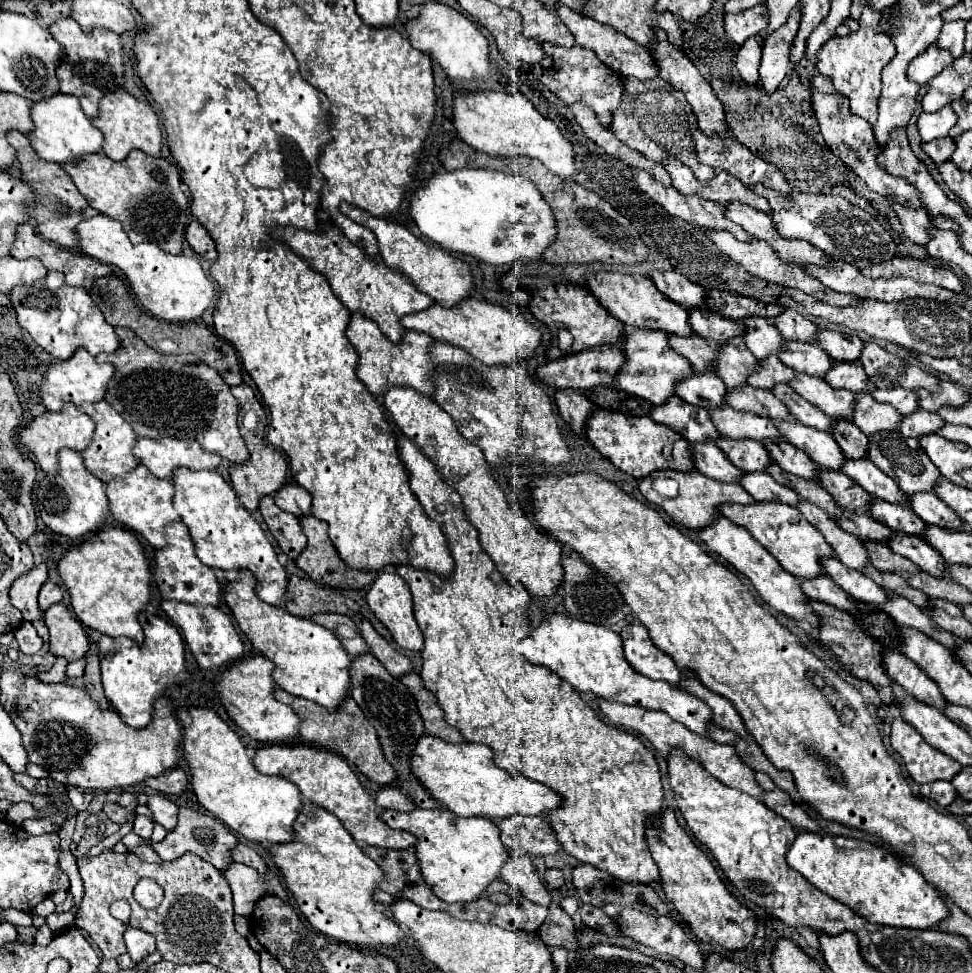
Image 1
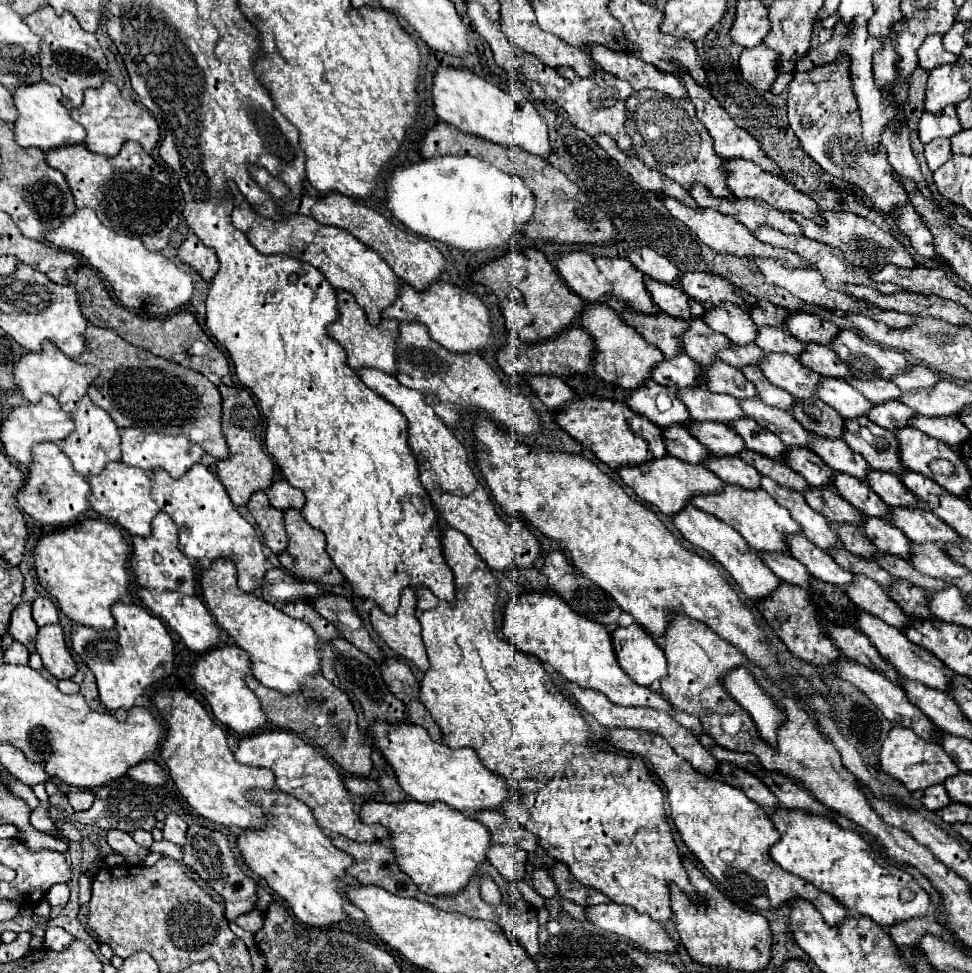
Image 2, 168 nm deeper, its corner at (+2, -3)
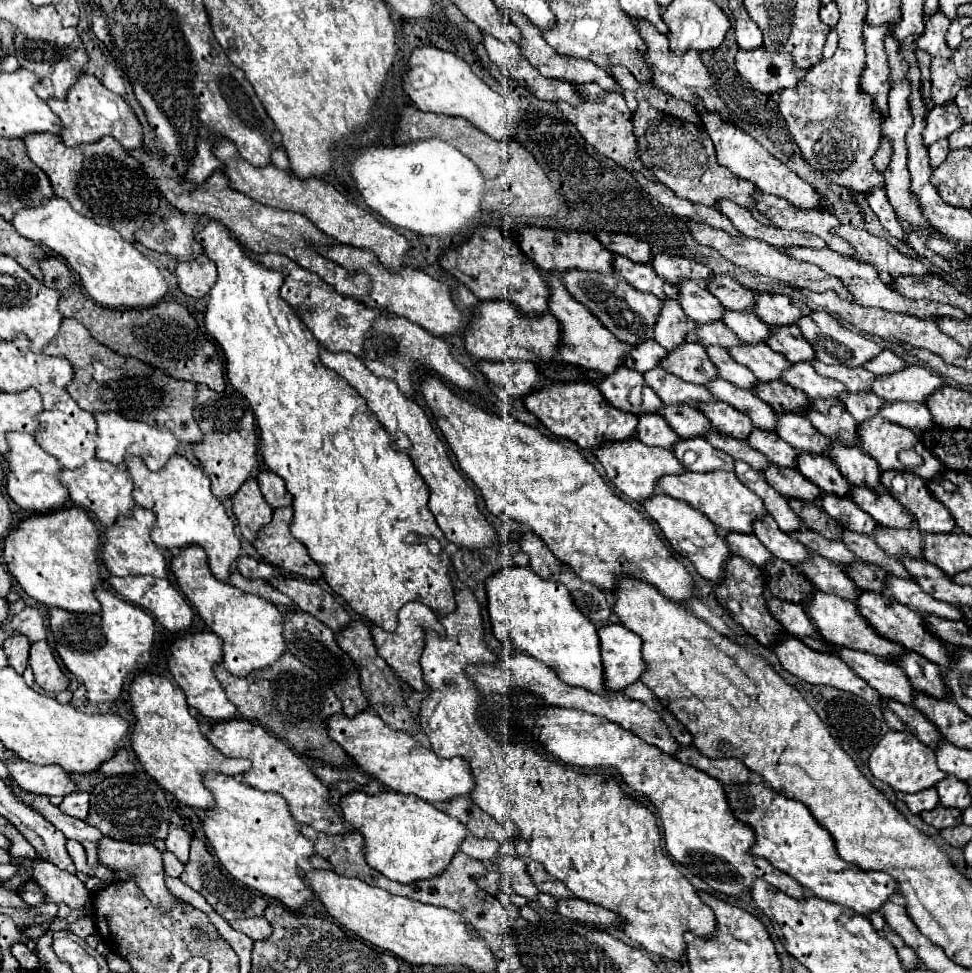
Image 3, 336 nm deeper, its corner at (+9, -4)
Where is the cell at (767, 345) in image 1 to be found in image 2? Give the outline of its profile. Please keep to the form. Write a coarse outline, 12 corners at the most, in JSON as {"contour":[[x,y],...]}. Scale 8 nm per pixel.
{"contour":[[730,302],[710,306],[704,322],[746,346],[758,328],[746,308]]}

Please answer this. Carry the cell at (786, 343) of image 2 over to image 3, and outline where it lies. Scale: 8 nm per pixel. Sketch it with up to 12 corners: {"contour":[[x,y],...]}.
{"contour":[[725,309],[723,323],[745,343],[771,333],[753,311]]}

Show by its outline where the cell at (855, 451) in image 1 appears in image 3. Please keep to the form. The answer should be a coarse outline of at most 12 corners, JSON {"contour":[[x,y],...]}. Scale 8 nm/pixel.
{"contour":[[759,381],[755,395],[777,413],[803,413],[805,393],[783,381]]}

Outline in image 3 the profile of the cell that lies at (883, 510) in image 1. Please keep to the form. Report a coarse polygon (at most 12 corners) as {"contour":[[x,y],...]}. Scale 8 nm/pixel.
{"contour":[[799,453],[795,465],[825,493],[849,495],[849,481],[825,455]]}

